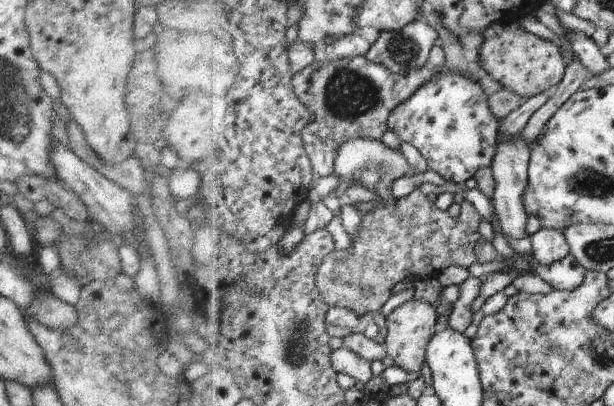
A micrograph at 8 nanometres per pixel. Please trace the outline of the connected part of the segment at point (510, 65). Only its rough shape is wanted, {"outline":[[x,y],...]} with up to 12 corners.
{"outline":[[518,24],[490,25],[479,64],[524,99],[567,73],[558,47]]}

